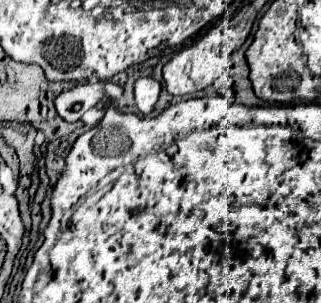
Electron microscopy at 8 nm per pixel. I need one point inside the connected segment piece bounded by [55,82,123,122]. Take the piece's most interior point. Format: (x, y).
(71, 104)

